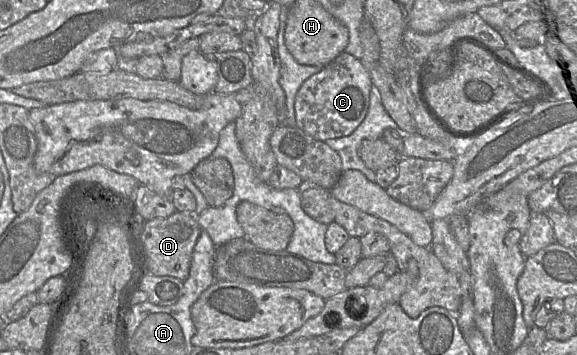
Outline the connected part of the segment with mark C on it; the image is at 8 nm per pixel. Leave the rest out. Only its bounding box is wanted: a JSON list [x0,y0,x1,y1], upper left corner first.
[294,52,372,141]

